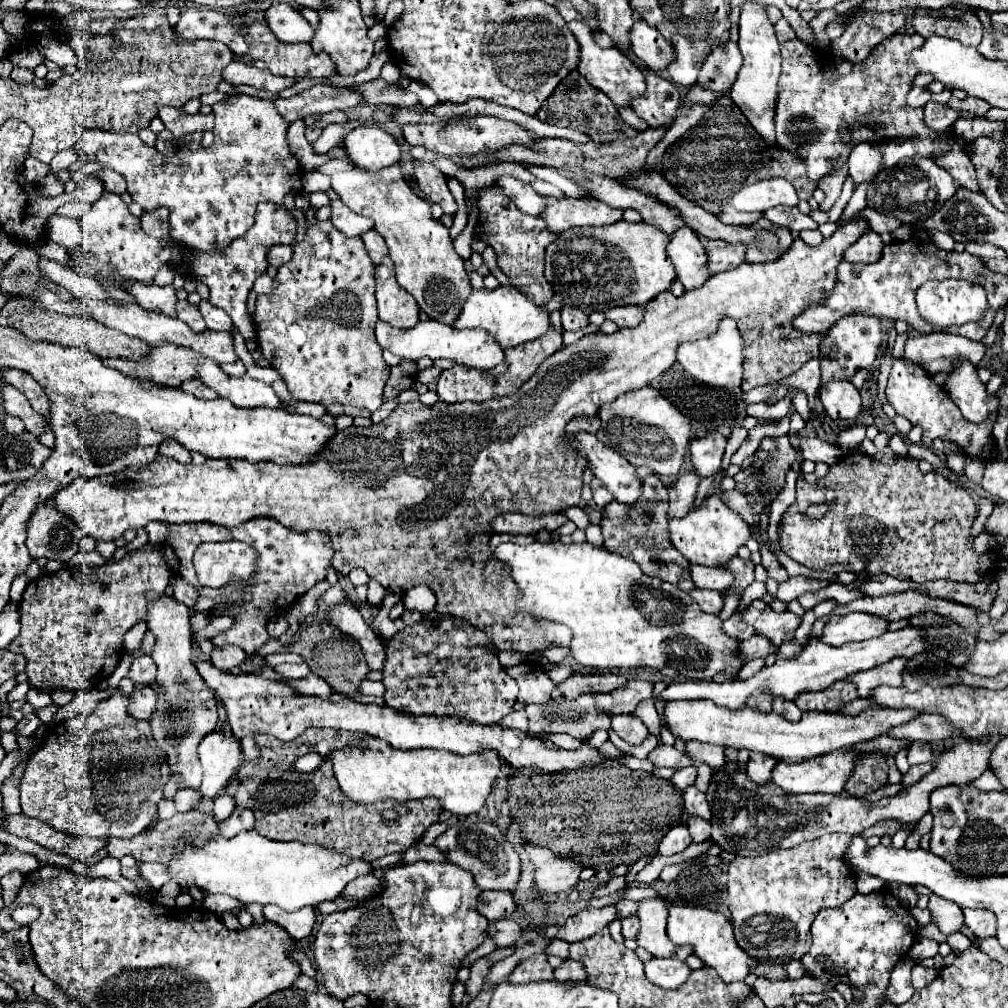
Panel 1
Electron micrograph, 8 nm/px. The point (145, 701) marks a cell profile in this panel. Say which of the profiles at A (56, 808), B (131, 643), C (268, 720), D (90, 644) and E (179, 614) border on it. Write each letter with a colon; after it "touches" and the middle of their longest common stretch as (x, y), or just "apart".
A: touches (132, 714)
B: apart
C: apart
D: apart
E: touches (156, 704)

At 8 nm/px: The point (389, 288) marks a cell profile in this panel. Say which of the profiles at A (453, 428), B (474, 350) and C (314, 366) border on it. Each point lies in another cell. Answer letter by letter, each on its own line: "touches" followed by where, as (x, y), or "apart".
A: apart
B: touches (398, 327)
C: touches (375, 292)

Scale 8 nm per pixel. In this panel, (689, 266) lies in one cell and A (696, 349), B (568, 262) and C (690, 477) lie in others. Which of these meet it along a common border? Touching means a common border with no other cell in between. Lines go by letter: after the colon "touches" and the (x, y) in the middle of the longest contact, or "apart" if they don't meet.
A: apart
B: touches (669, 257)
C: apart

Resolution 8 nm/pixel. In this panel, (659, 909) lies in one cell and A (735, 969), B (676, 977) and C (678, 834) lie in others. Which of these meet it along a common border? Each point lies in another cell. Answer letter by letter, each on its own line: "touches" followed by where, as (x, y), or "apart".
A: touches (665, 929)
B: touches (663, 957)
C: apart

